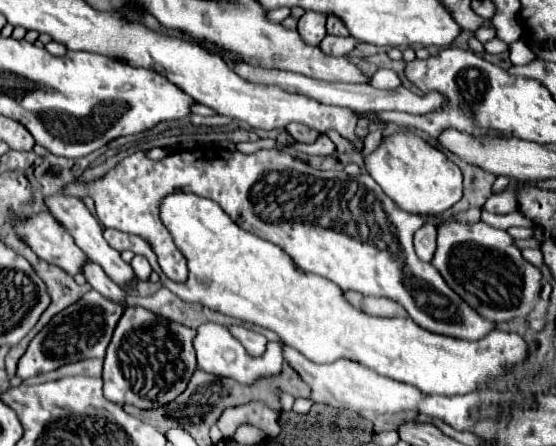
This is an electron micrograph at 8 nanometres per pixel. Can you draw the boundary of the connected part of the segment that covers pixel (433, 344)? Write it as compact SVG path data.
M184 192L168 194L164 198L164 202L160 204L160 218L162 218L162 224L172 234L174 244L187 259L188 280L186 282L172 282L164 274L160 274L156 254L152 252L150 246L116 246L116 242L114 242L116 230L104 230L104 238L118 252L132 250L134 254L146 256L152 270L158 272L162 286L166 286L170 292L174 292L180 300L192 302L192 304L202 304L202 306L218 310L226 316L234 316L238 320L268 328L268 330L276 332L284 344L296 348L308 360L312 360L316 364L330 364L330 362L336 362L338 358L346 358L352 362L360 362L362 366L366 366L366 368L370 368L370 370L374 370L386 378L412 384L418 390L422 390L424 394L456 396L456 394L468 394L468 392L486 388L490 380L504 376L514 364L524 362L528 356L528 344L518 334L494 330L482 340L468 342L468 340L440 336L440 334L422 330L412 318L378 318L378 316L370 316L366 312L360 312L358 308L354 308L344 298L344 292L340 286L336 286L334 282L330 282L322 276L302 272L282 248L278 248L276 244L272 244L264 238L258 238L258 236L242 230L236 222L230 220L230 216L216 202L212 202L208 198L184 194Z

